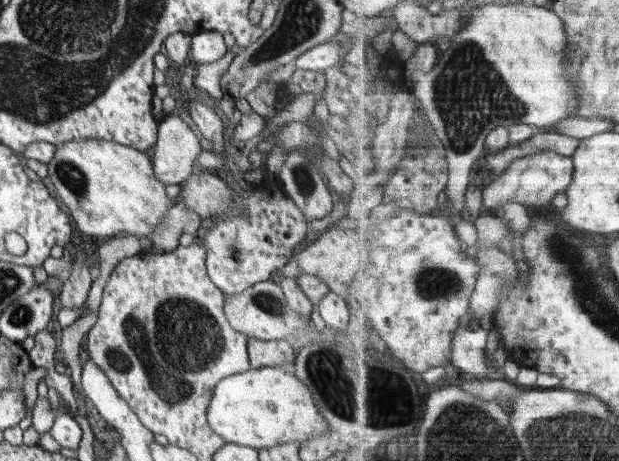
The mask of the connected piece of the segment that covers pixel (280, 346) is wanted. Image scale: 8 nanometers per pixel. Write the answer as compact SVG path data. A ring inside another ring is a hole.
M250 337L247 340L251 369L259 367L287 367L294 361L293 341L258 340Z

